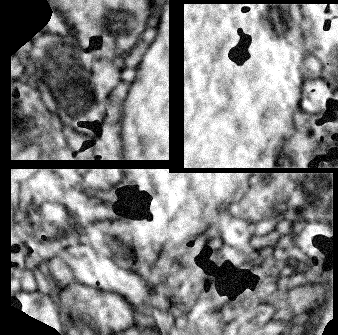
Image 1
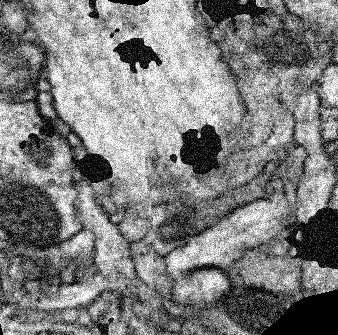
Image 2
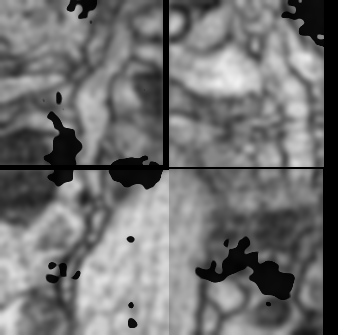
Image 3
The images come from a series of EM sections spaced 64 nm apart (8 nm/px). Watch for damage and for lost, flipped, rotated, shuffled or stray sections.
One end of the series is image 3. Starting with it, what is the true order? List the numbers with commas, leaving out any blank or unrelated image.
3, 2, 1

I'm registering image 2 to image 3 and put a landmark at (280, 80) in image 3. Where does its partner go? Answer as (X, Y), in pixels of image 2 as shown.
(313, 194)

